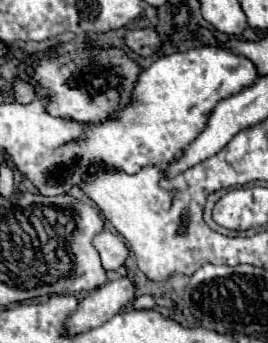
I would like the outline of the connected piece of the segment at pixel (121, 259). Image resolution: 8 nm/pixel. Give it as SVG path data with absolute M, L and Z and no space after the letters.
M106 228L102 234L94 238L94 246L100 252L102 266L106 270L120 270L130 256L130 250L124 244L122 236L118 232L112 232L110 228Z

